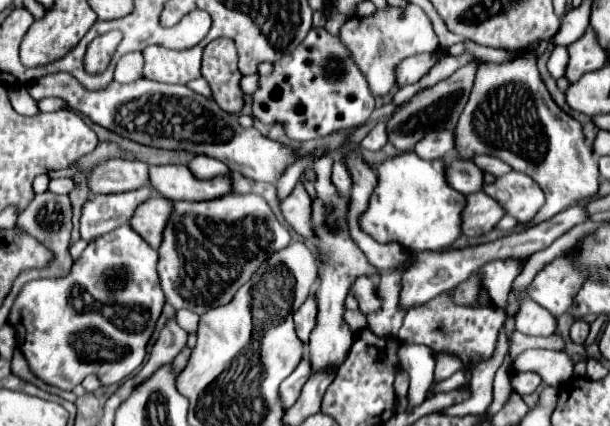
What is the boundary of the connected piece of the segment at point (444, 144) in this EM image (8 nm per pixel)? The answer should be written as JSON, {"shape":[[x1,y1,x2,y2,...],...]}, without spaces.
{"shape":[[449,130,427,132,419,140,419,144,415,144,415,154,419,154,425,160,445,158,449,152,453,152,453,134]]}

